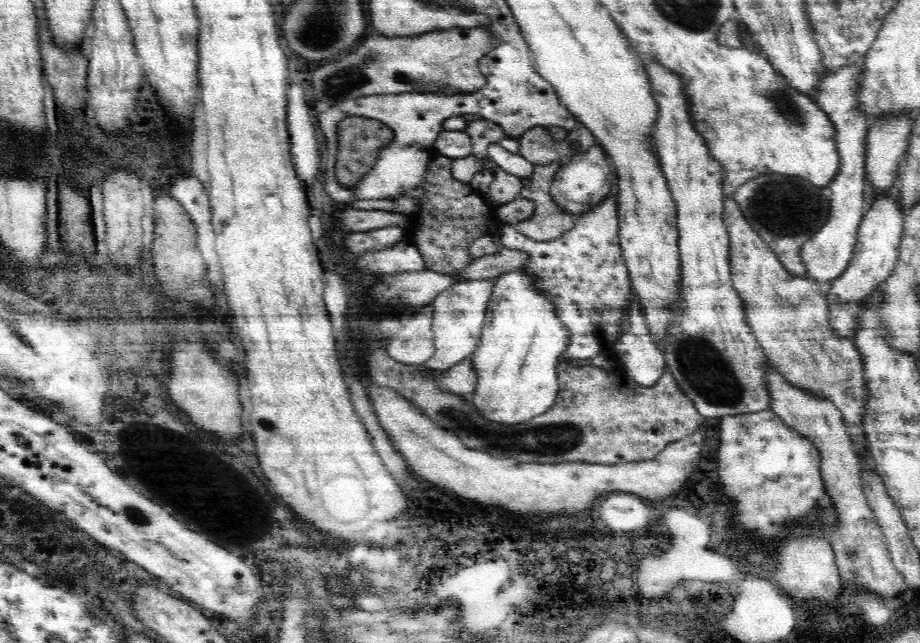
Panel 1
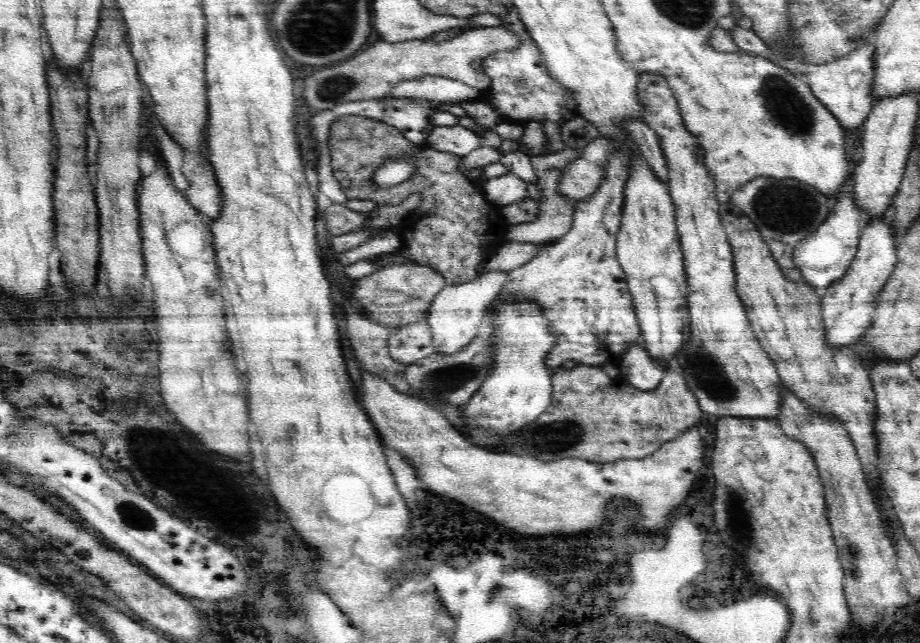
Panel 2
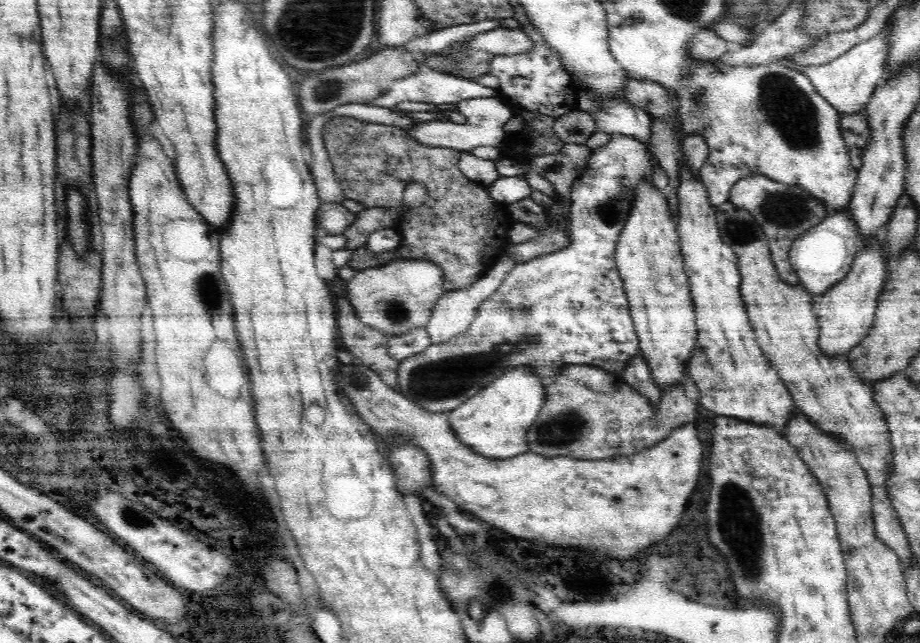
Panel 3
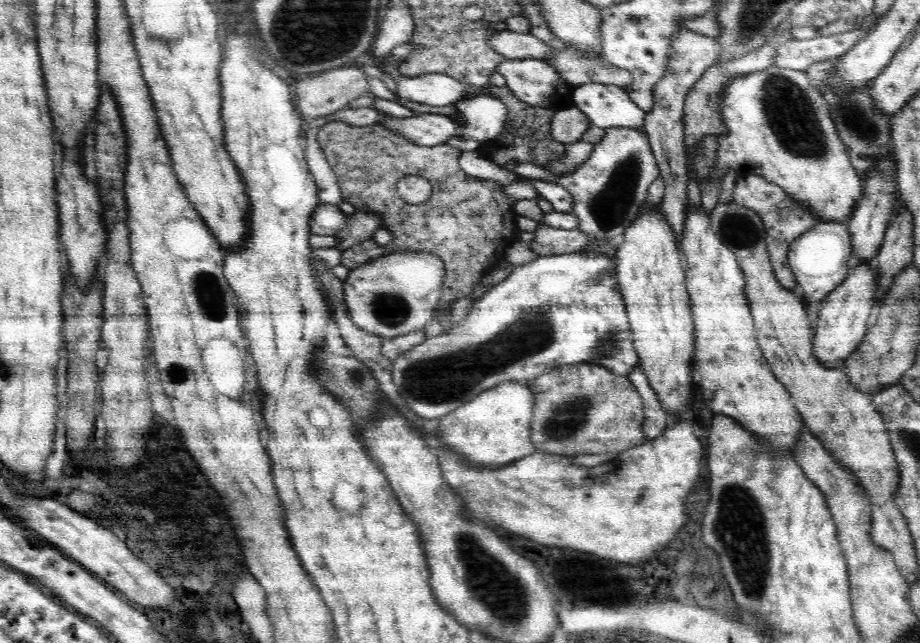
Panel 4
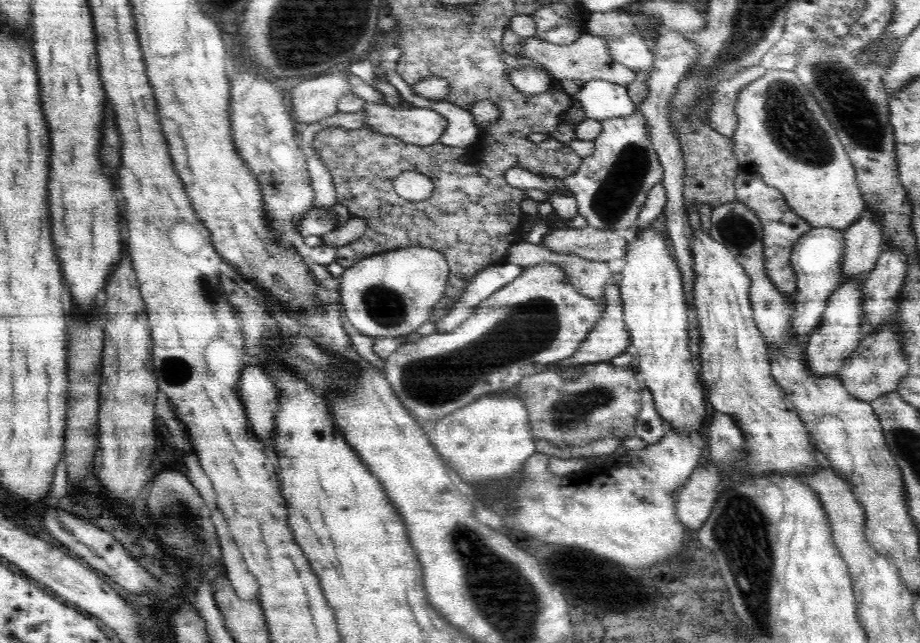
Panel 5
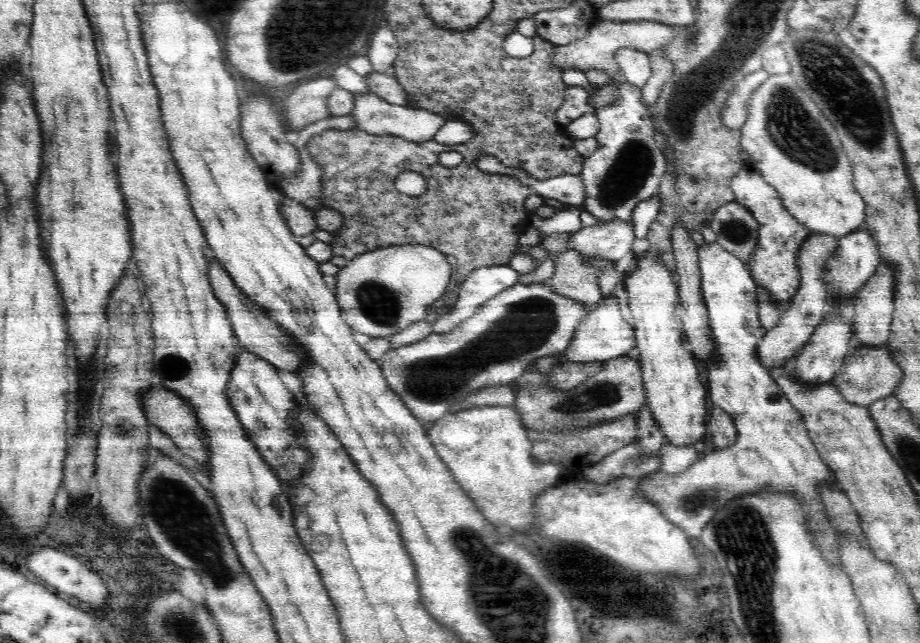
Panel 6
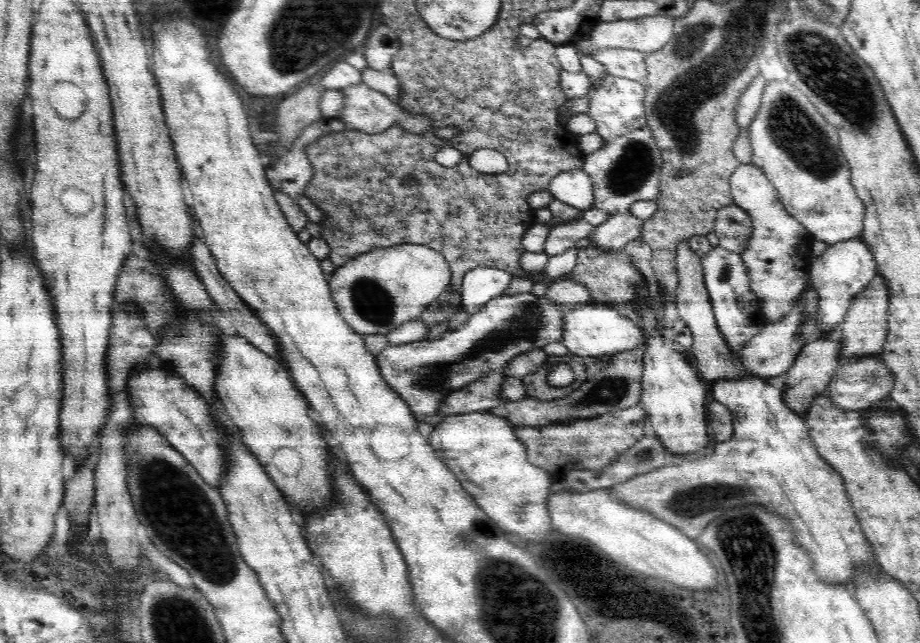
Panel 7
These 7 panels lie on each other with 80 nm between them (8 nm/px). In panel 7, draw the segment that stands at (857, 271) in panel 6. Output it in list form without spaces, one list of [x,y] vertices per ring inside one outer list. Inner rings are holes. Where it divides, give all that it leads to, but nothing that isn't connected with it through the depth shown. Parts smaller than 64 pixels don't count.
[[[861,237],[828,245],[822,256],[811,260],[809,282],[817,290],[820,314],[823,315],[821,328],[818,329],[820,335],[832,334],[834,330],[840,328],[855,296],[877,275],[876,268],[876,259]]]

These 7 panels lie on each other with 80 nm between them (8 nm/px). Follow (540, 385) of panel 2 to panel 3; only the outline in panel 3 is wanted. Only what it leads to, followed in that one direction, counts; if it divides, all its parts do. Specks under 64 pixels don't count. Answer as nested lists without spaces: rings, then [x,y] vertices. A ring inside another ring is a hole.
[[[512,367],[450,411],[448,420],[456,437],[479,455],[510,458],[528,452],[526,434],[535,424],[544,400],[546,389],[542,377],[528,367]]]

